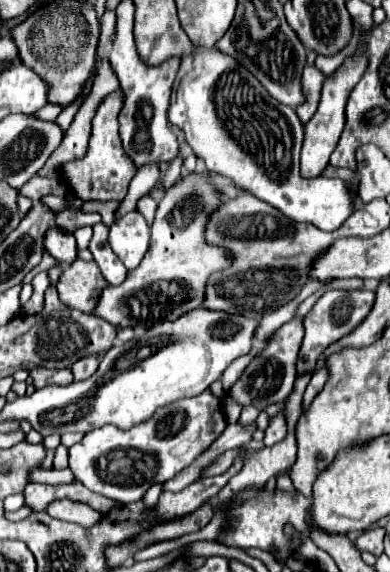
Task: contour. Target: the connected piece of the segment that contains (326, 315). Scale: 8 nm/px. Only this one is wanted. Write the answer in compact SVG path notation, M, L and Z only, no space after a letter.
M358 289L358 291L350 291L350 293L342 293L342 291L328 291L324 293L316 305L312 307L312 311L304 317L304 327L306 327L306 335L300 347L300 355L298 355L298 373L304 371L314 371L318 367L318 357L320 353L334 341L346 337L348 333L352 333L358 323L364 321L364 317L370 313L372 305L374 305L374 291L366 291L366 289Z

